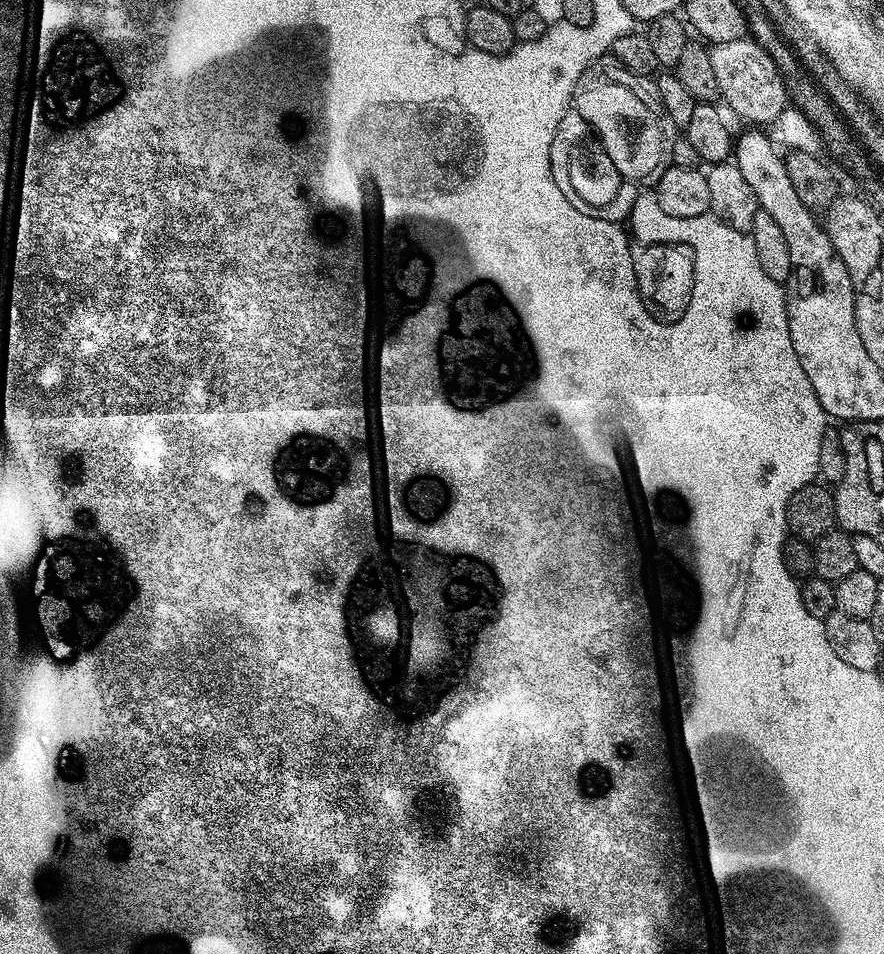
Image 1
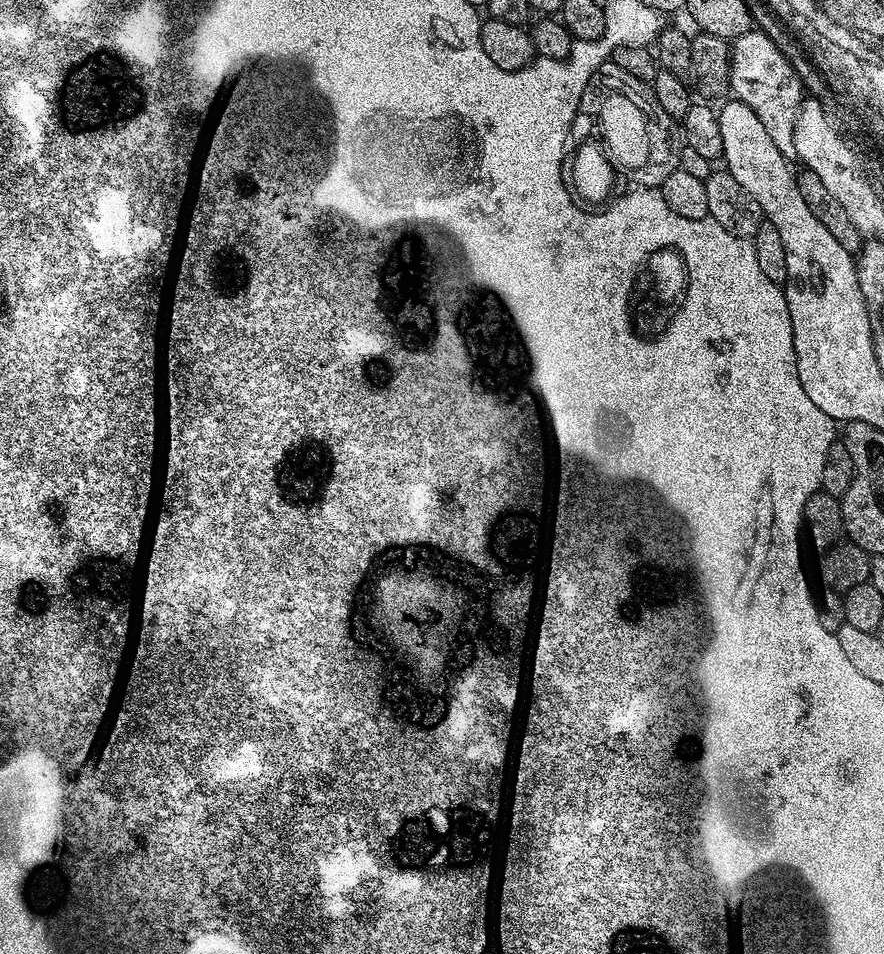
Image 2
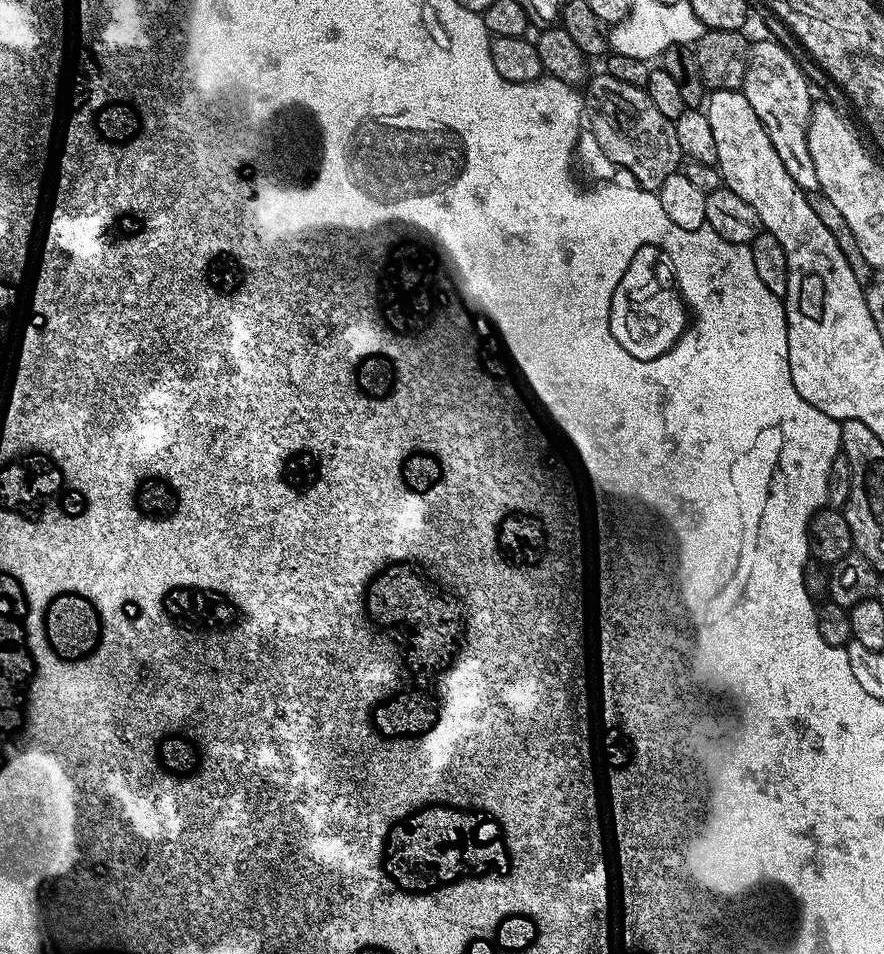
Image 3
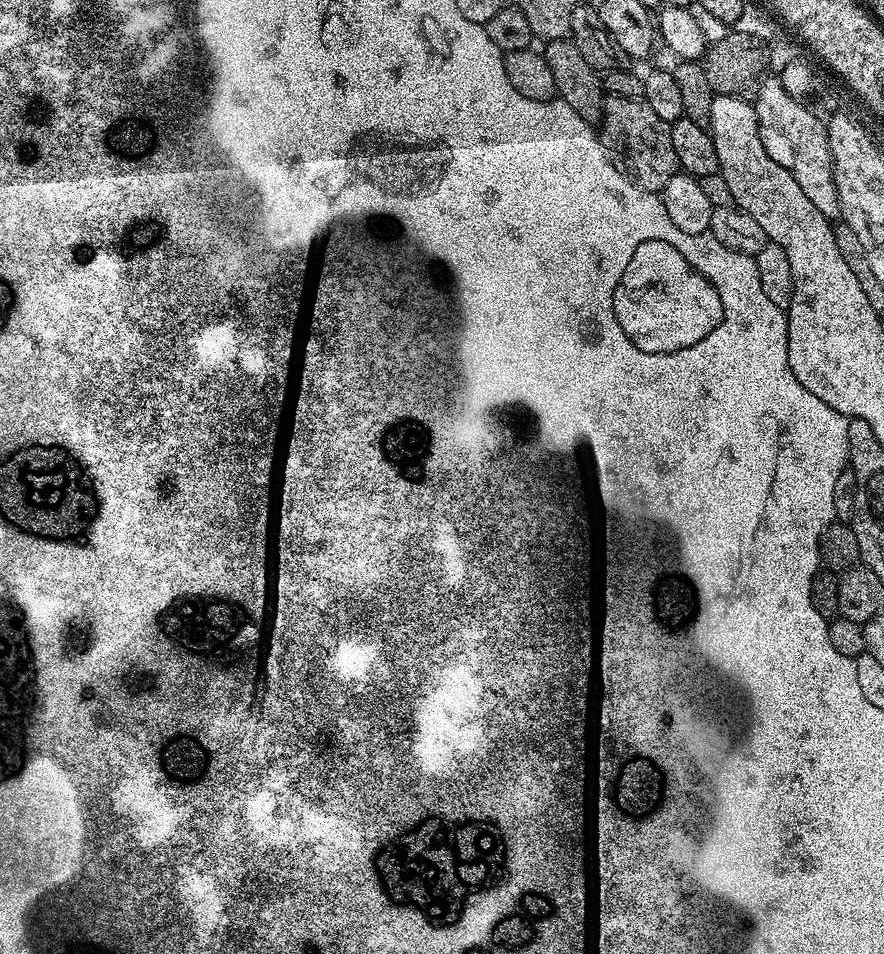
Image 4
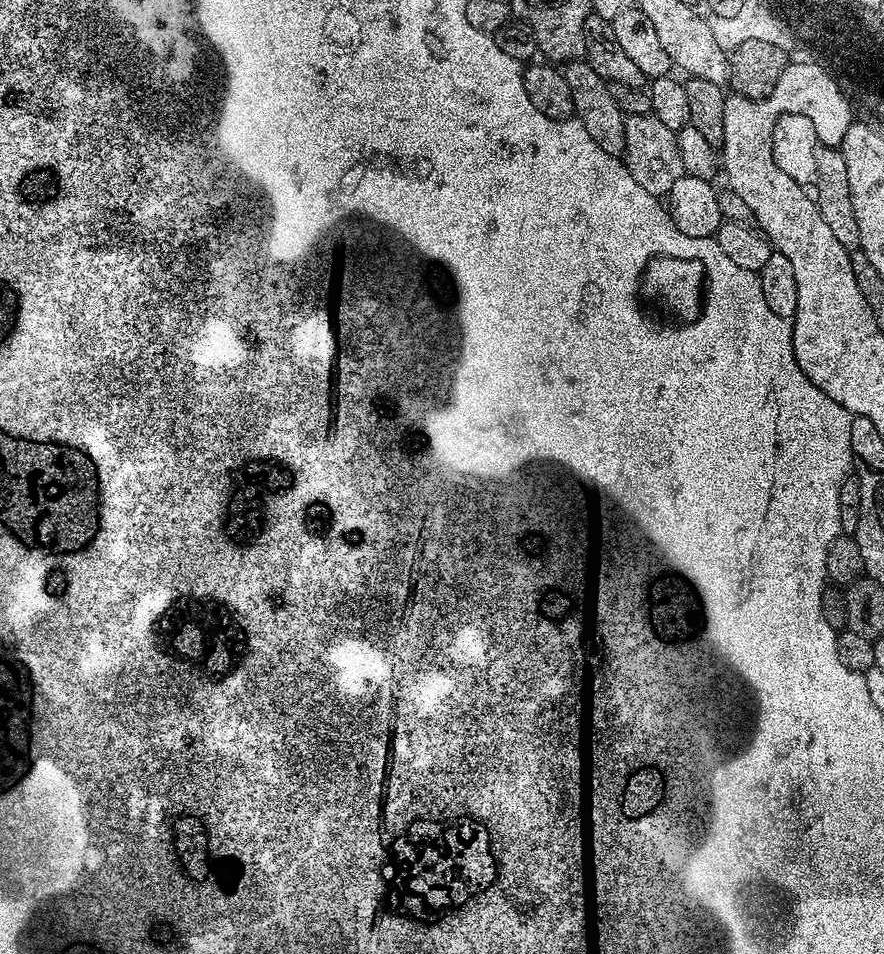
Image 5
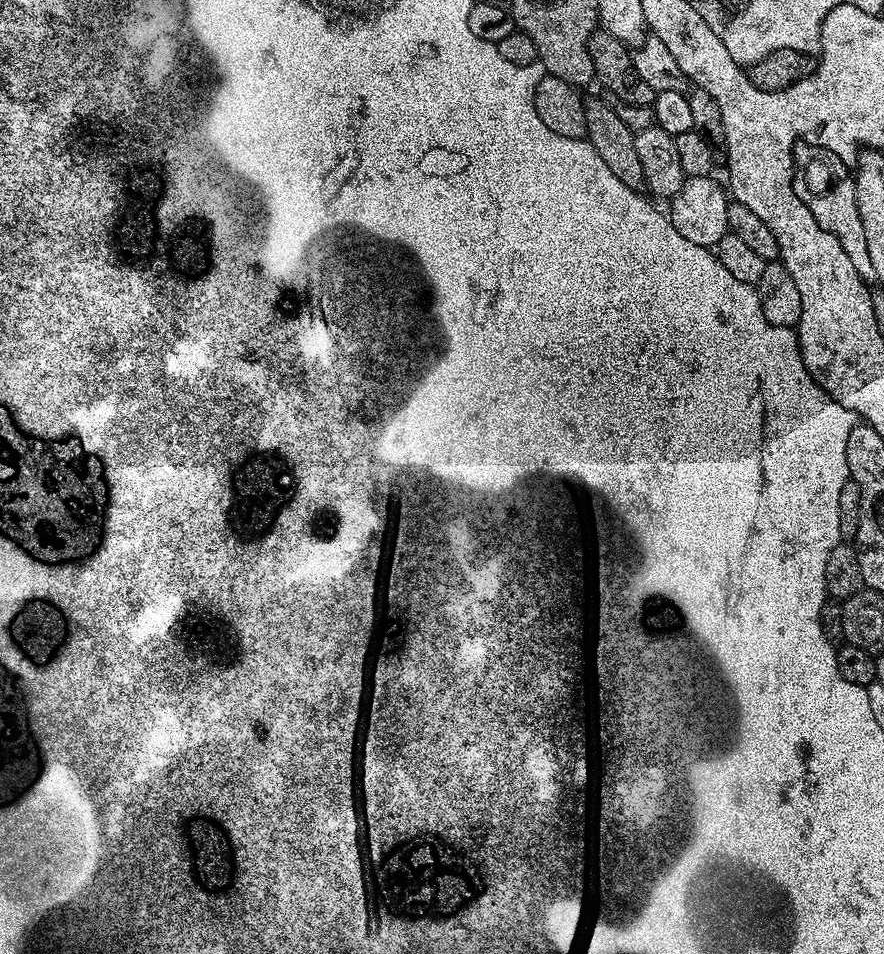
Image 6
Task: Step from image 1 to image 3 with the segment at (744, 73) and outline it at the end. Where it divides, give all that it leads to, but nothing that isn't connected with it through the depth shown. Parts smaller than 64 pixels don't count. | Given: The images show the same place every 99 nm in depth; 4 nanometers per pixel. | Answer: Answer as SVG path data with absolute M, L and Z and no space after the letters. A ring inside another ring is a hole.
M765 38L751 45L742 85L744 97L750 106L754 106L754 114L758 114L766 134L770 134L770 142L774 150L778 150L778 158L782 158L782 166L786 166L790 178L794 178L800 189L809 194L820 186L818 170L814 158L810 158L808 145L808 123L814 103L811 90L810 81L796 59L778 41Z

